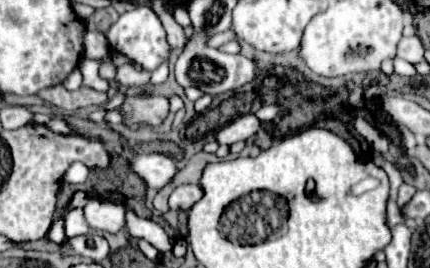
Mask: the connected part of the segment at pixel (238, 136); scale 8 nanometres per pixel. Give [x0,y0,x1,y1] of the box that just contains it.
[215,114,261,144]

